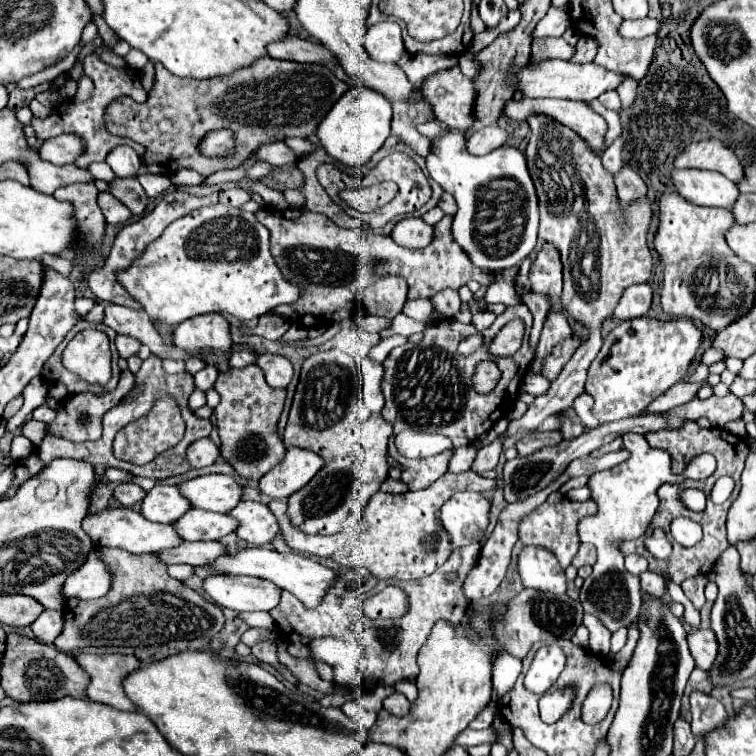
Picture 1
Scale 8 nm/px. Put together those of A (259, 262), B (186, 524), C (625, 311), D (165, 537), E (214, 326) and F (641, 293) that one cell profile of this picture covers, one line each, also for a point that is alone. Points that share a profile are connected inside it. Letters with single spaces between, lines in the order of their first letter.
A
B
C F
D
E

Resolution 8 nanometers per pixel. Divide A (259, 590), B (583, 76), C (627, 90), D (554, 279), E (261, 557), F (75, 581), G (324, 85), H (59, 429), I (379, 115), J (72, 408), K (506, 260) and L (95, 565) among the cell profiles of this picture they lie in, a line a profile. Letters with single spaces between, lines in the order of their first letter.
A
B
C
D
E
F L
G
H J
I
K

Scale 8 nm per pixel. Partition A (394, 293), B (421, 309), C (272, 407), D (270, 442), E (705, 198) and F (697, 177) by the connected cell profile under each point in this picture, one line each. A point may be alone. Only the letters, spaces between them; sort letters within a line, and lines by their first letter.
A
B
C D
E F

